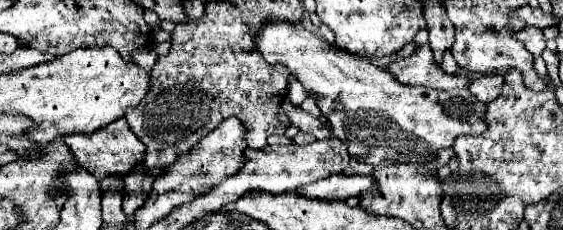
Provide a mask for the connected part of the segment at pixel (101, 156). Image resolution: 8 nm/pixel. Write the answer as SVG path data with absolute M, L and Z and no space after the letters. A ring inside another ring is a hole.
M124 118L114 120L112 124L92 132L92 134L70 134L64 136L64 142L68 142L68 148L76 156L76 162L84 166L90 174L94 174L98 180L108 174L126 174L136 164L144 160L146 146L140 142L140 138L134 136L134 132L128 128Z

